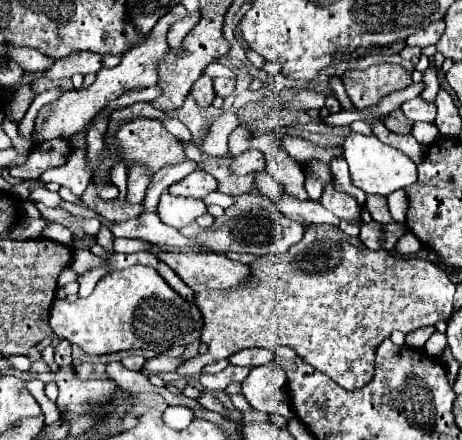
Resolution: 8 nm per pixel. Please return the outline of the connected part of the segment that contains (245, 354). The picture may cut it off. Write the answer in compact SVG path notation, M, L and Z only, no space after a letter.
M242 349L234 353L228 361L232 365L242 365L242 367L258 367L258 365L268 365L274 359L274 351L270 349Z

